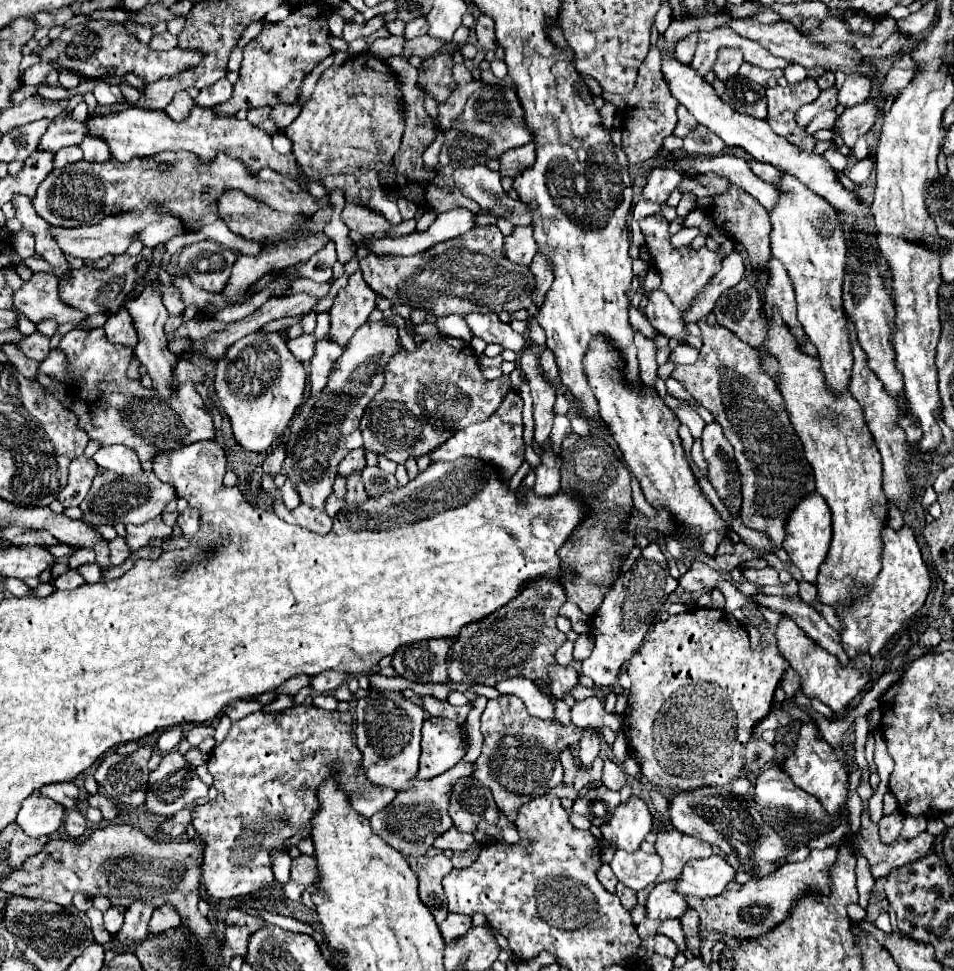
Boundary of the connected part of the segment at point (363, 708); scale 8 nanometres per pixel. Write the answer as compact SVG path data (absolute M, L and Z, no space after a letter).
M370 688L366 698L356 700L356 746L362 752L362 766L372 784L382 784L394 790L410 788L410 778L416 774L420 756L420 728L426 710L404 698L398 690Z

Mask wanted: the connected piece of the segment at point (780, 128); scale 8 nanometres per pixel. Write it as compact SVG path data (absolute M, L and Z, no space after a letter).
M806 78L800 84L794 86L774 86L766 88L766 100L768 100L768 124L778 136L784 136L790 144L798 146L800 150L812 152L816 146L816 140L812 134L808 134L804 128L796 124L798 108L804 104L810 104L818 98L820 88L814 78Z

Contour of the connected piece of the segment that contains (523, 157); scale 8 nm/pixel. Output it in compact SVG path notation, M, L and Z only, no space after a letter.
M526 144L522 148L516 148L516 150L510 150L510 152L504 152L500 156L500 178L514 178L518 174L518 170L530 166L530 162L534 162L534 144Z

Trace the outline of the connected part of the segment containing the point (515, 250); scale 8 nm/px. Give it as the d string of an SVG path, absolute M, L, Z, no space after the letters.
M516 226L514 234L504 240L504 254L514 264L530 266L538 248L534 248L534 238L530 226Z

